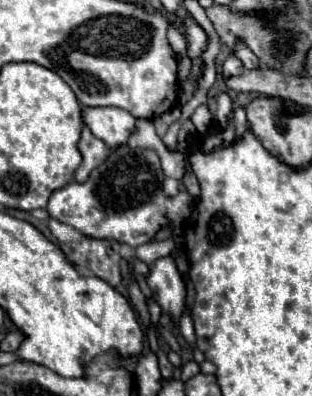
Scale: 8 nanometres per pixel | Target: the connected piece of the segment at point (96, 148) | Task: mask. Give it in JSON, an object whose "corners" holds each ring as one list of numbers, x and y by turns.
{"corners":[[83,127,83,131,81,131,81,141,79,141,79,151,81,151,81,155,83,155,83,163,79,165,79,169,77,169,77,173,75,173,75,179,77,179,79,183,85,183,87,177,89,177,89,173,91,173,93,169,97,169,103,161,107,161,107,157,109,157,109,147,107,147,101,139,93,137,93,133,89,131,89,127]]}

